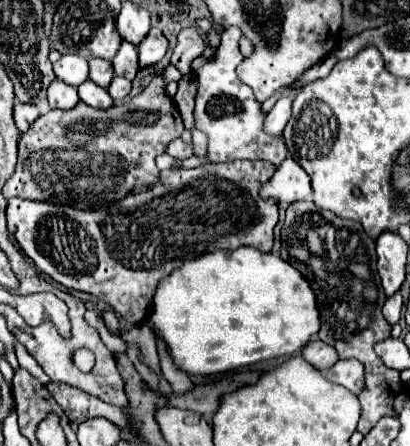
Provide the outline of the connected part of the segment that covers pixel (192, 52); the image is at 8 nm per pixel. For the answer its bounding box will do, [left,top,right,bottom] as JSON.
[170,27,206,77]

